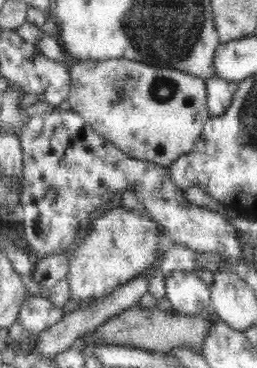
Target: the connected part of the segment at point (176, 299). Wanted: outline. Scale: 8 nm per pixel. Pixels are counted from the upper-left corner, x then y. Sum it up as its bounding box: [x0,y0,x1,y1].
[166,272,210,315]

